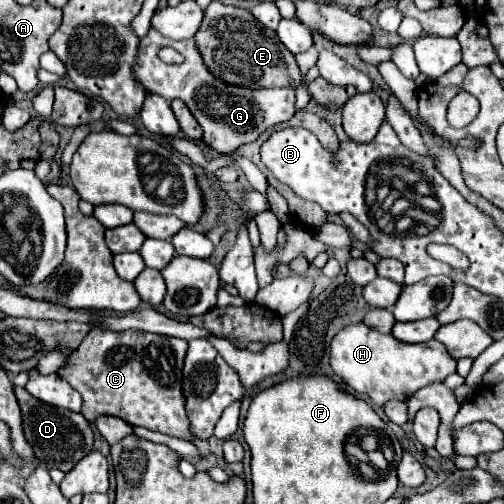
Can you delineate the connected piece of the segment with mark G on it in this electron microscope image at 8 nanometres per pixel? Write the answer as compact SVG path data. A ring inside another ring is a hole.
M155 29L149 31L145 39L141 39L137 59L133 63L133 77L145 87L147 93L155 93L165 97L167 101L181 99L203 127L203 141L215 149L217 153L229 153L245 143L253 143L257 135L261 135L267 127L289 121L295 113L295 91L293 89L245 89L221 83L215 79L195 47L195 41L171 41L159 35ZM161 47L173 47L179 51L185 61L181 65L167 65L159 59ZM203 99L203 107L201 107Z

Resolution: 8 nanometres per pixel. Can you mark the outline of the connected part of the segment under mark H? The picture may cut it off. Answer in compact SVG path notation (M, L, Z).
M357 323L353 327L343 327L337 333L337 339L331 343L331 369L349 385L357 391L357 395L371 399L377 405L385 405L391 399L407 401L417 389L427 387L431 383L441 383L447 375L455 373L455 363L453 357L447 353L447 347L435 339L427 343L417 343L417 345L405 345L397 341L393 335L383 335L377 333L375 329L367 327L365 323Z

